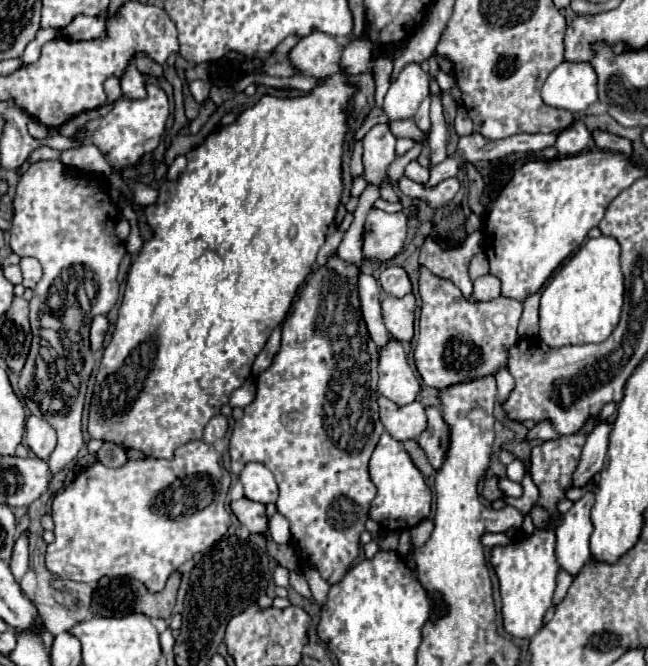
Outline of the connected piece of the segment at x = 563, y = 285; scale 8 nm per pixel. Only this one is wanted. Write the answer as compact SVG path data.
M612 236L588 238L542 292L540 338L552 348L604 342L618 326L622 300L624 276L620 270L620 244Z

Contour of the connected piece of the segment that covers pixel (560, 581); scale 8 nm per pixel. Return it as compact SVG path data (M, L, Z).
M558 572L558 576L556 576L556 592L554 592L554 604L560 604L562 602L562 598L566 596L566 592L568 592L568 588L570 588L570 584L572 584L572 578L566 574L566 572Z

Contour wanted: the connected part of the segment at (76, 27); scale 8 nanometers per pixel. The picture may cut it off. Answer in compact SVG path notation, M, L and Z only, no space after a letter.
M78 16L70 28L62 30L62 36L70 40L88 40L88 38L106 38L106 18L98 16Z

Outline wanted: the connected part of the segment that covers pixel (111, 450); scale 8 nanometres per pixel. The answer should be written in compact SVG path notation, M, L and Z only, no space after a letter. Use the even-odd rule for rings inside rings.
M102 444L102 448L98 450L98 460L108 466L108 468L120 468L128 462L128 456L122 448L118 448L116 444Z

